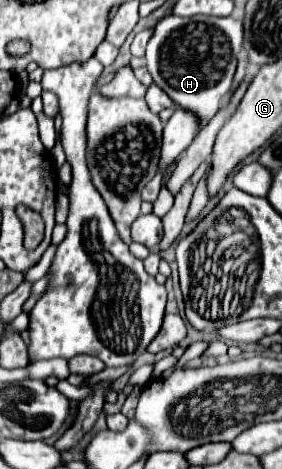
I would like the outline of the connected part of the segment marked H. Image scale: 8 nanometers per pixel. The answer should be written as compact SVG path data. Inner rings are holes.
M166 16L154 28L154 36L146 48L148 72L180 108L194 112L202 126L218 112L222 96L230 92L236 72L236 56L244 38L242 22L228 16Z

